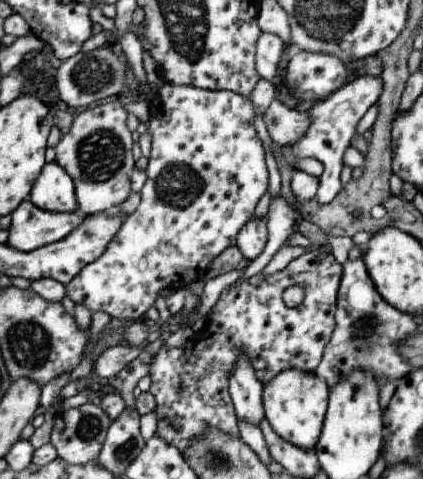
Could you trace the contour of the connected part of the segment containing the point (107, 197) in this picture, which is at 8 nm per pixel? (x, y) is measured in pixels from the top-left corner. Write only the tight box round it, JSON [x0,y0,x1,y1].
[55,101,135,216]

